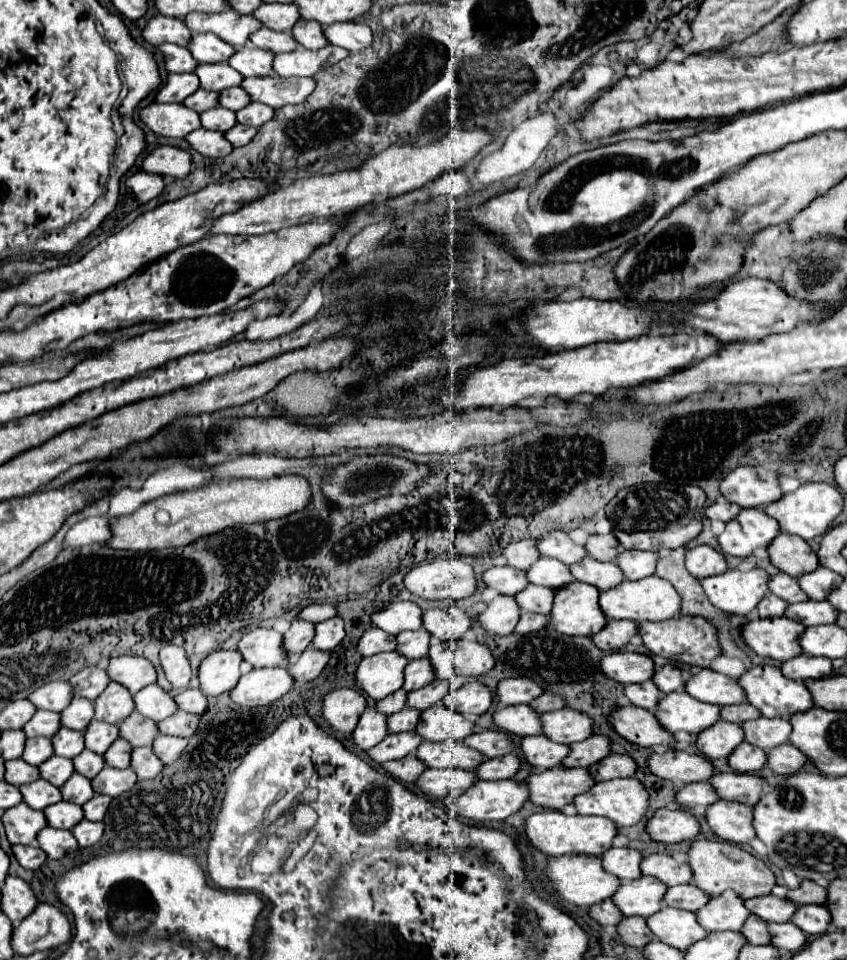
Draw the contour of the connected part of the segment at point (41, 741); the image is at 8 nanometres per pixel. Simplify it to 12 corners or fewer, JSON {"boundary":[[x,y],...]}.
{"boundary":[[48,737],[28,739],[22,759],[40,765],[52,757]]}

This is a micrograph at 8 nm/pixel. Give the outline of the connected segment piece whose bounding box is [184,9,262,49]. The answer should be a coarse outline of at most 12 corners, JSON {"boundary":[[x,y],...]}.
{"boundary":[[192,13],[184,21],[192,33],[216,29],[236,49],[262,27],[254,15]]}

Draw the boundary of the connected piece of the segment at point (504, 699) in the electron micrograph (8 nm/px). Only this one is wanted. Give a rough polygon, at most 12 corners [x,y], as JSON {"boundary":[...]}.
{"boundary":[[504,679],[496,687],[502,705],[530,703],[542,695],[532,679]]}

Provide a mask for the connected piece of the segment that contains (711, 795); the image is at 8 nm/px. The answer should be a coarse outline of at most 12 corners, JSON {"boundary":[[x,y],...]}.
{"boundary":[[688,783],[676,791],[682,809],[718,801],[710,783]]}

